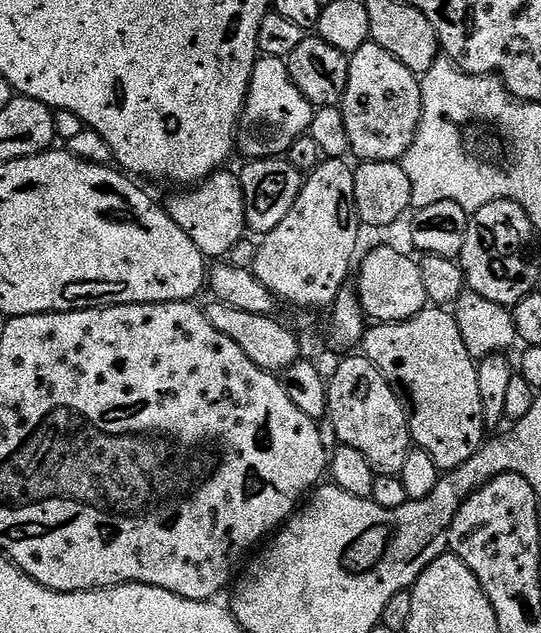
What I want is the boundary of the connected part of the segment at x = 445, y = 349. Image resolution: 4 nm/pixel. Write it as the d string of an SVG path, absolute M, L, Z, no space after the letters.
M428 306L417 316L411 316L409 320L397 324L373 323L364 333L362 354L384 375L389 384L397 389L404 388L410 405L407 417L411 443L419 451L425 452L441 473L452 472L462 466L462 462L466 462L482 447L480 431L486 428L486 417L480 407L477 365L466 354L458 334L455 315L451 311L440 306Z

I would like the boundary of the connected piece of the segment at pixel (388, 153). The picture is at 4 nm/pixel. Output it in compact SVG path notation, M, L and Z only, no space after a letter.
M371 42L362 45L358 51L351 53L346 64L348 81L342 84L342 125L348 138L350 152L357 156L357 161L387 160L396 162L404 155L404 151L412 144L418 123L420 97L418 95L418 80L414 73L402 62L398 62L389 52Z

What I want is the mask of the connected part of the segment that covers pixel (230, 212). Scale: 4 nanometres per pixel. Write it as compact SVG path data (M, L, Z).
M217 170L207 180L200 181L191 190L180 190L176 197L166 205L170 219L190 238L206 258L227 257L234 245L245 239L244 199L240 189L240 181L225 170Z

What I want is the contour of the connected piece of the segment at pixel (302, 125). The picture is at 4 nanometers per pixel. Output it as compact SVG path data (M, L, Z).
M259 57L257 59L252 67L251 82L240 117L241 133L251 134L253 137L246 142L249 152L252 153L250 155L254 156L259 153L257 152L258 142L267 150L265 153L269 157L274 158L289 153L296 141L311 129L315 113L315 107L305 98L298 88L294 86L292 79L289 77L287 63L284 60L270 59L268 57Z

